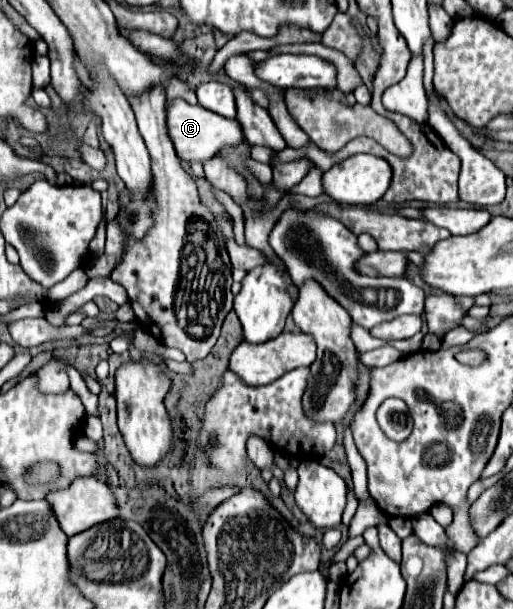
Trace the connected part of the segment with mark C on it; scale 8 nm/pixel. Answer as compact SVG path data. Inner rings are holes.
M173 99L167 105L167 133L169 133L169 139L175 147L177 157L181 161L189 161L189 163L193 163L193 161L203 163L203 161L211 159L215 153L221 153L225 147L237 145L245 139L237 121L223 119L221 115L207 111L205 107L189 105L183 99Z

